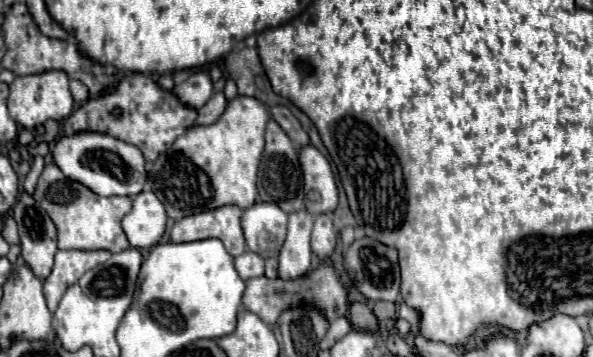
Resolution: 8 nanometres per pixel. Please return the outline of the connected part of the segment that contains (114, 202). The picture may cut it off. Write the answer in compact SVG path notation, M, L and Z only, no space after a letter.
M48 163L38 179L34 199L44 211L48 211L58 229L58 249L104 249L120 253L130 247L120 227L122 217L132 209L128 197L100 197L86 185L68 179L56 163Z

